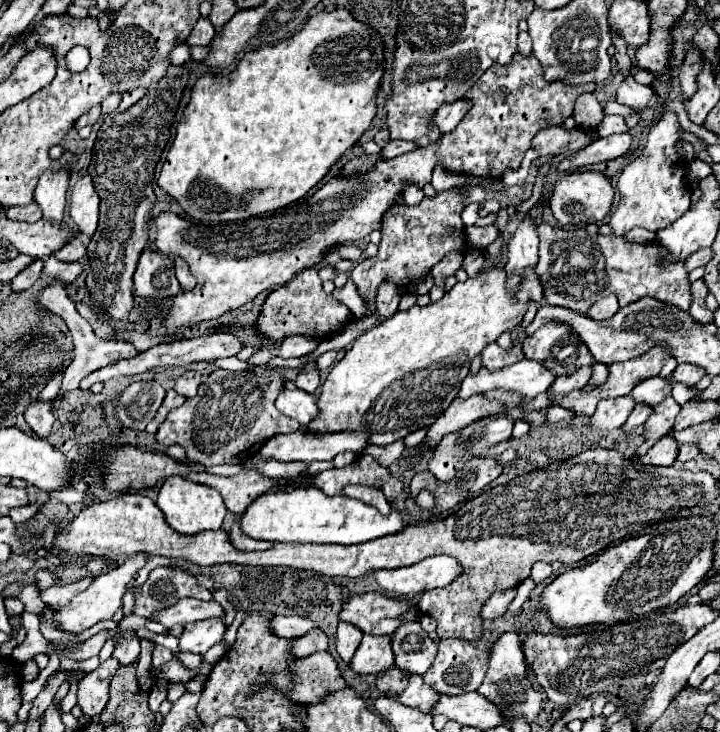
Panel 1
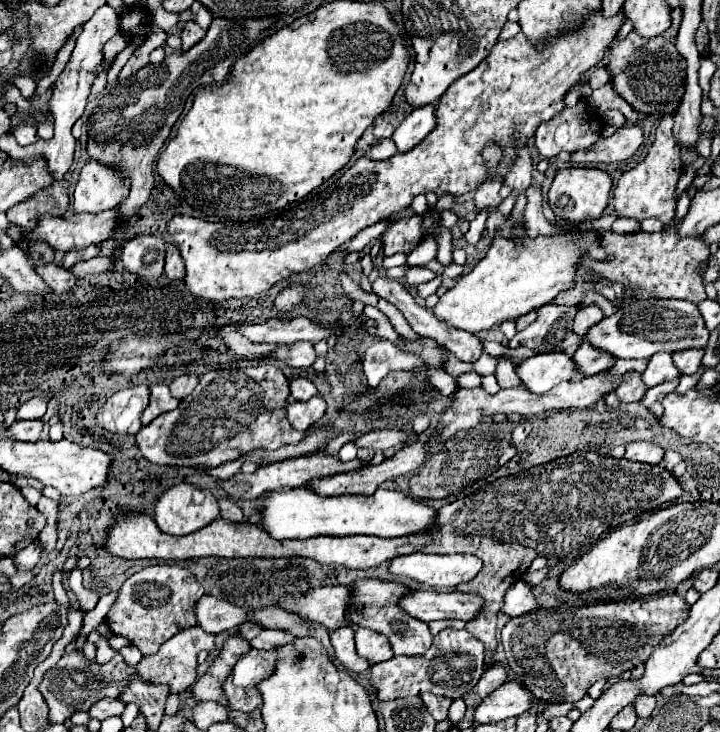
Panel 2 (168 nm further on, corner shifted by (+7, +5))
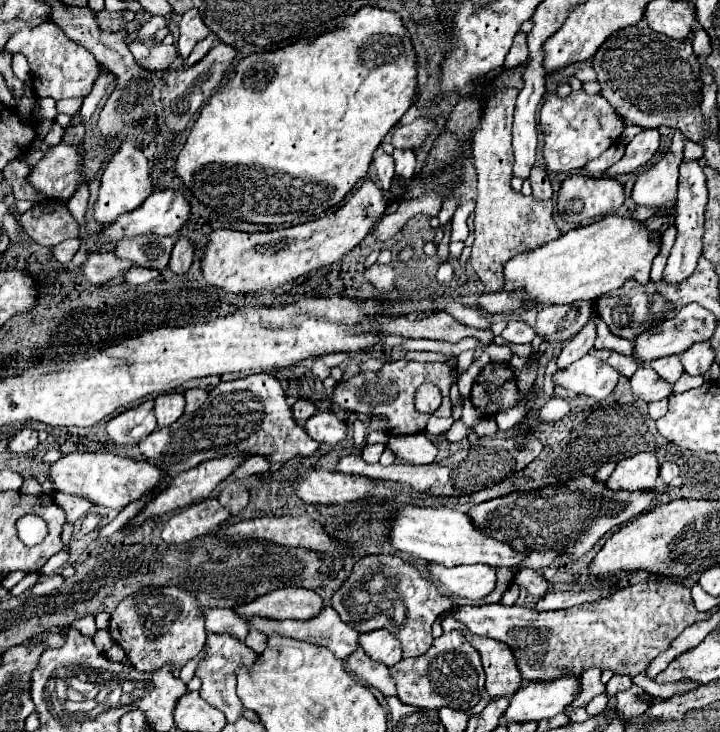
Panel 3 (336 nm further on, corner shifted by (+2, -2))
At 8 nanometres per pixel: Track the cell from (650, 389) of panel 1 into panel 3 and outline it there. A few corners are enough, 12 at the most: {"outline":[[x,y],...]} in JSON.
{"outline":[[678,354],[650,362],[672,384],[684,372]]}

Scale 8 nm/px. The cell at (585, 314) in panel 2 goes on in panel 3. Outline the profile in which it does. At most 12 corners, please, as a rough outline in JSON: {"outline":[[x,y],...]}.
{"outline":[[588,322],[560,352],[558,370],[594,348],[596,328]]}

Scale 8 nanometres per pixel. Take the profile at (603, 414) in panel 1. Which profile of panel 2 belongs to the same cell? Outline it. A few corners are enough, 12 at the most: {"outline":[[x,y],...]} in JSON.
{"outline":[[641,373],[625,377],[615,389],[621,403],[639,401],[647,387]]}

